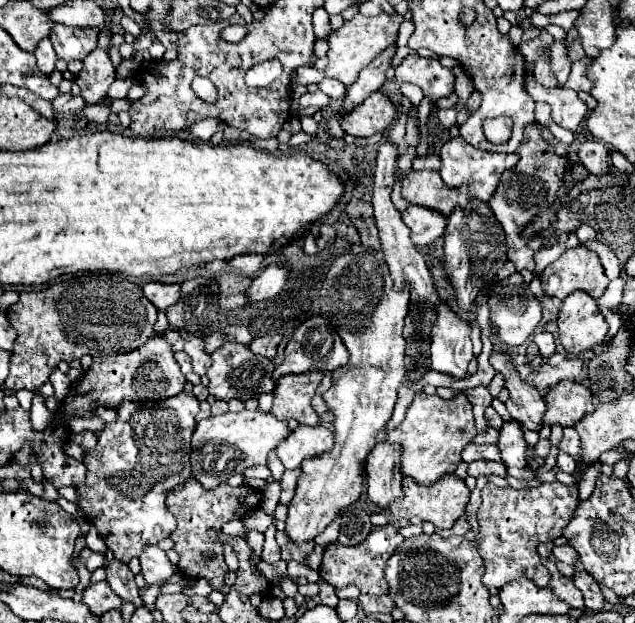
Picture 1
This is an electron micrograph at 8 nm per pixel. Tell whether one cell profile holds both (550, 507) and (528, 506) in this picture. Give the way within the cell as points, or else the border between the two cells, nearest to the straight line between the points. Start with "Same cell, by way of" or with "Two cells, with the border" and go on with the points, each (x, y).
Same cell, by way of (538, 505)

